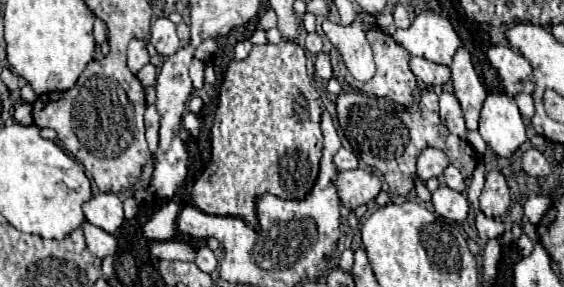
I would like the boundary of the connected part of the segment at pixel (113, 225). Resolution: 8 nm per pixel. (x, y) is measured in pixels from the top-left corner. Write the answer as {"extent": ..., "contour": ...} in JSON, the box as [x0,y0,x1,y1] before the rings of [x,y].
{"extent":[84,192,124,234],"contour":[[[100,192],[84,204],[84,216],[94,226],[114,234],[124,222],[122,200],[112,192]]]}

